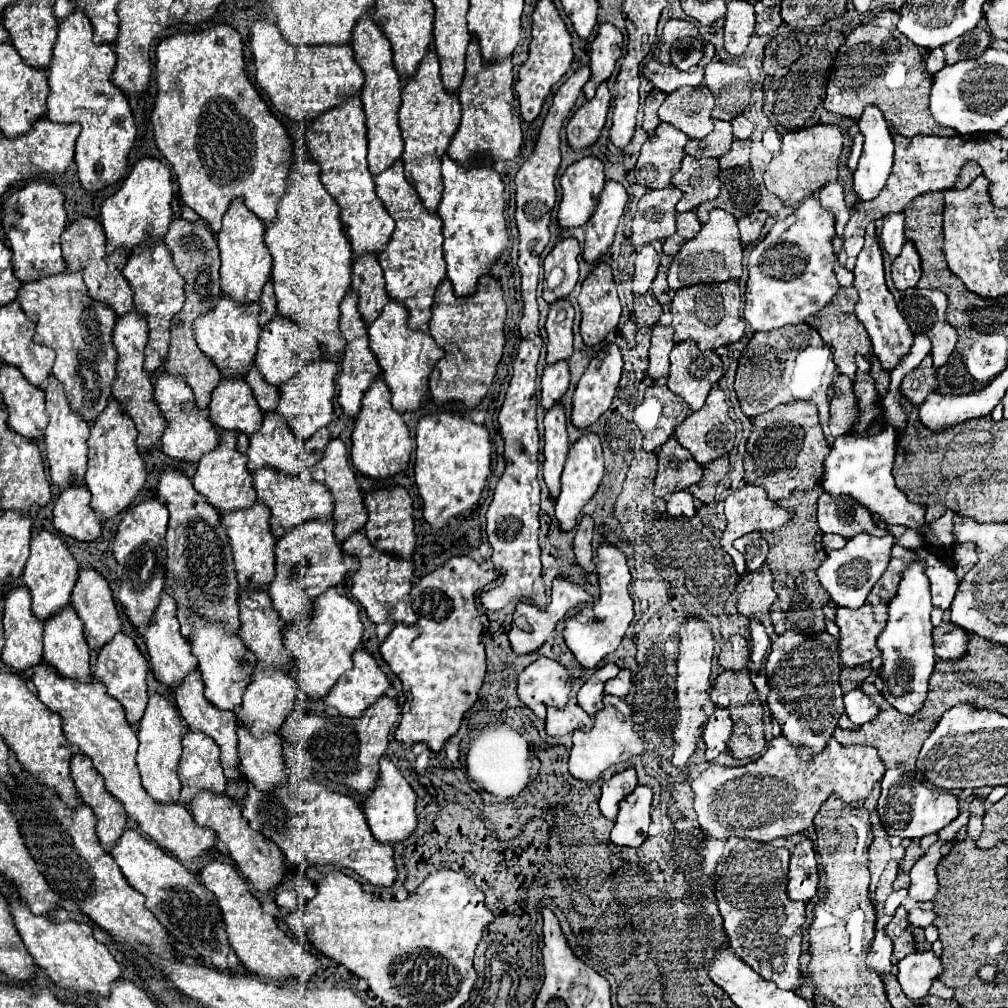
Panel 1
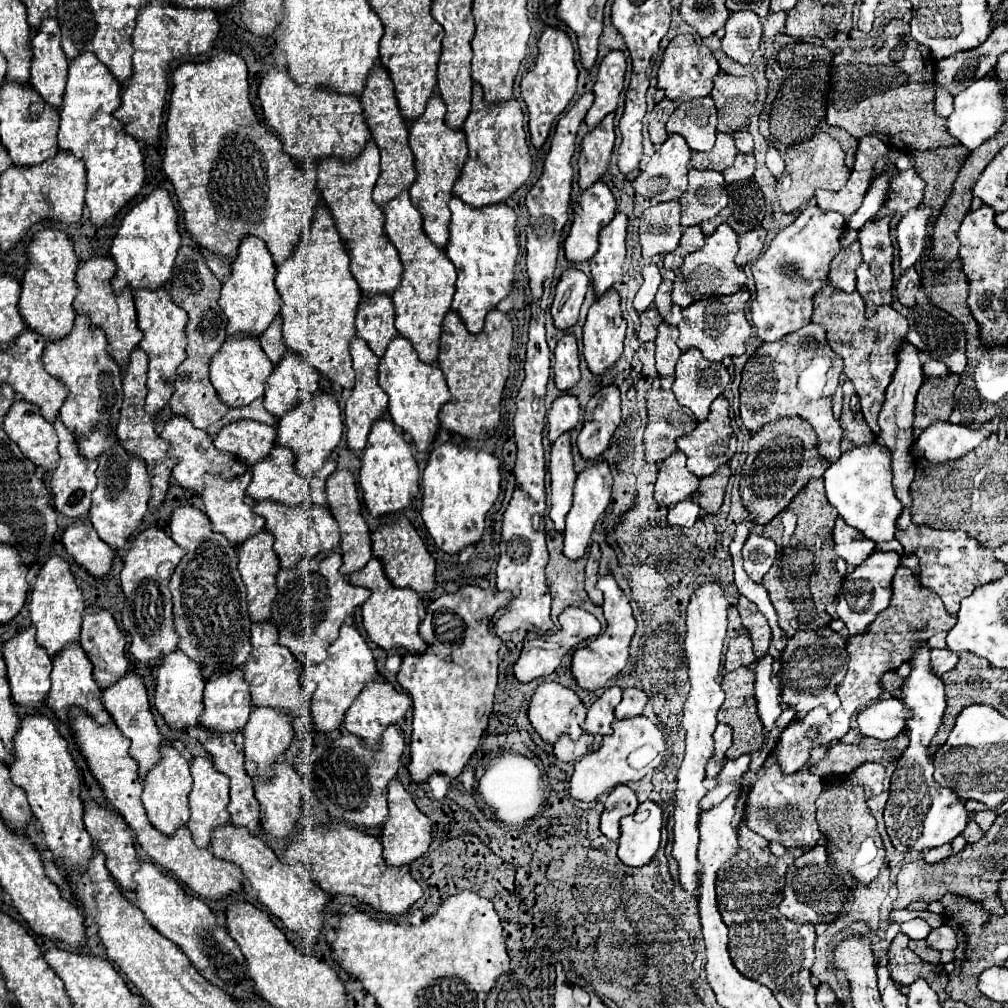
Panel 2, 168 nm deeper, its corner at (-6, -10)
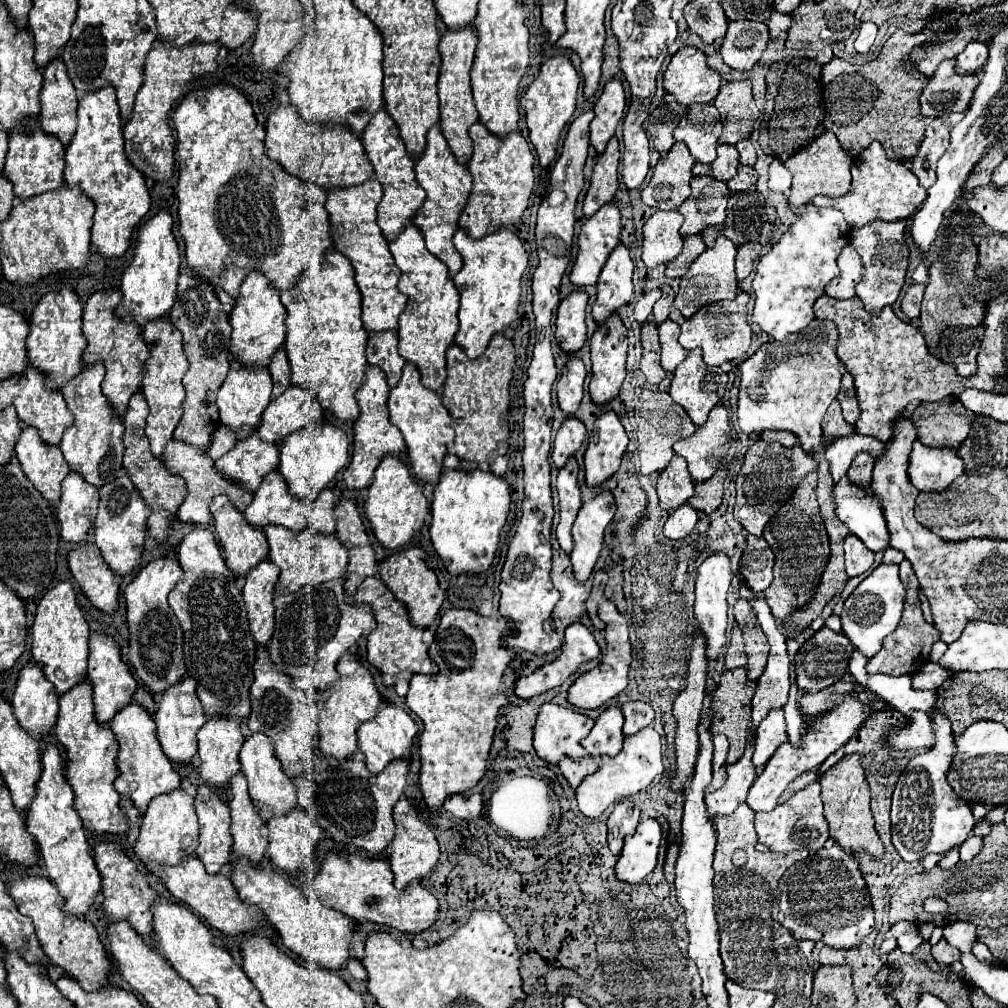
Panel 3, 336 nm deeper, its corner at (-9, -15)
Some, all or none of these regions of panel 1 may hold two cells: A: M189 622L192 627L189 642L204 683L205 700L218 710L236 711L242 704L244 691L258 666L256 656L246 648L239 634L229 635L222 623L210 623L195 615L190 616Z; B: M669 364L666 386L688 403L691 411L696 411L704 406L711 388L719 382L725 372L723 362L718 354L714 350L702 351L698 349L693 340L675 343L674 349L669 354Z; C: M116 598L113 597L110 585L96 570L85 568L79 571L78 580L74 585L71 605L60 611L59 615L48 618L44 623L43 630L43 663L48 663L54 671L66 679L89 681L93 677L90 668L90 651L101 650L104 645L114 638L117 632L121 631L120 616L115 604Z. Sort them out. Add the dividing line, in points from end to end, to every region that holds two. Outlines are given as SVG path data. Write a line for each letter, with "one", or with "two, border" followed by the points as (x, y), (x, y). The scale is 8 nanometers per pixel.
A: one
B: one
C: two, border (71, 605), (72, 610), (83, 624), (83, 636), (90, 649)

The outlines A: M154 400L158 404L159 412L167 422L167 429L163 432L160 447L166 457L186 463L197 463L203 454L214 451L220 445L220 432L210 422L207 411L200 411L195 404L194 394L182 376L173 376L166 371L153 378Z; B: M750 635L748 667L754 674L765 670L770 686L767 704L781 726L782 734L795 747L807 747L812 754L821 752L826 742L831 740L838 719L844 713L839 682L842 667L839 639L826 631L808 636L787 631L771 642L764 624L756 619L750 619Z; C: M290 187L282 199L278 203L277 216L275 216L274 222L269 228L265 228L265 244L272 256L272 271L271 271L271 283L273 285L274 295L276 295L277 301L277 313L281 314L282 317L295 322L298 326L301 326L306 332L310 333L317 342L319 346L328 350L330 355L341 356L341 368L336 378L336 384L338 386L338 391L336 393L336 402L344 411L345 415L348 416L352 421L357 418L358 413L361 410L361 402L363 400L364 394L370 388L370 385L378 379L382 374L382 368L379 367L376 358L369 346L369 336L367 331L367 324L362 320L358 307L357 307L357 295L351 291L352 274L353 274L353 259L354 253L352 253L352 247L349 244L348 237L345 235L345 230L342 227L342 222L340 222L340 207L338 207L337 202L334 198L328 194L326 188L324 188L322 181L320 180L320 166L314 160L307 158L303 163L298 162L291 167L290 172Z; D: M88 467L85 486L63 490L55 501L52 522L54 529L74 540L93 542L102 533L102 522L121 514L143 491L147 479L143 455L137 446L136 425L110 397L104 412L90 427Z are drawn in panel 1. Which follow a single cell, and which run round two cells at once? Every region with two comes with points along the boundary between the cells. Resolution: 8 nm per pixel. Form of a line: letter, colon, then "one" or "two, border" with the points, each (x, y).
A: one
B: two, border (771, 642), (766, 653), (764, 668)
C: two, border (350, 291), (339, 303), (340, 315), (338, 326), (344, 340), (344, 350), (341, 356)
D: two, border (85, 486), (90, 495), (89, 505), (101, 522)

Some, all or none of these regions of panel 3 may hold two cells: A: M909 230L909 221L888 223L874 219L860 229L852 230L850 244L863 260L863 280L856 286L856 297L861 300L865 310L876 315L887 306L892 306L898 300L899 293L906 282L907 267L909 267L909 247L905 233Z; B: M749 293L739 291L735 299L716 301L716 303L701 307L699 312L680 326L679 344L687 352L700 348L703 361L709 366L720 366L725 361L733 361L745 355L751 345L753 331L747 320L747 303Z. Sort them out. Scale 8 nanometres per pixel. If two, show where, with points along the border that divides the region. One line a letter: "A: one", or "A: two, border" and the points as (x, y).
A: one
B: one

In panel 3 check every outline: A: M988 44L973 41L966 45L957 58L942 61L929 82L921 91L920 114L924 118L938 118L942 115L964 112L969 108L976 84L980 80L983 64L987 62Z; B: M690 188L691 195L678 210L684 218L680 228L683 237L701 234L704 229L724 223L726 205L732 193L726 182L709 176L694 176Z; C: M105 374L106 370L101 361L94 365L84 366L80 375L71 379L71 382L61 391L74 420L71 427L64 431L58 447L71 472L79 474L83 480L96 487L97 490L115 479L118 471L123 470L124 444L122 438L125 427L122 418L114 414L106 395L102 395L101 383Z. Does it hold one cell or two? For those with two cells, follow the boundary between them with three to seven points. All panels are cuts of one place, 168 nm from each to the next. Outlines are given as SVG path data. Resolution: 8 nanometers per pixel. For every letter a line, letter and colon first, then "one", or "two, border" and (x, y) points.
A: two, border (956, 58), (954, 69), (957, 73), (964, 75), (977, 71), (980, 72)
B: one
C: one

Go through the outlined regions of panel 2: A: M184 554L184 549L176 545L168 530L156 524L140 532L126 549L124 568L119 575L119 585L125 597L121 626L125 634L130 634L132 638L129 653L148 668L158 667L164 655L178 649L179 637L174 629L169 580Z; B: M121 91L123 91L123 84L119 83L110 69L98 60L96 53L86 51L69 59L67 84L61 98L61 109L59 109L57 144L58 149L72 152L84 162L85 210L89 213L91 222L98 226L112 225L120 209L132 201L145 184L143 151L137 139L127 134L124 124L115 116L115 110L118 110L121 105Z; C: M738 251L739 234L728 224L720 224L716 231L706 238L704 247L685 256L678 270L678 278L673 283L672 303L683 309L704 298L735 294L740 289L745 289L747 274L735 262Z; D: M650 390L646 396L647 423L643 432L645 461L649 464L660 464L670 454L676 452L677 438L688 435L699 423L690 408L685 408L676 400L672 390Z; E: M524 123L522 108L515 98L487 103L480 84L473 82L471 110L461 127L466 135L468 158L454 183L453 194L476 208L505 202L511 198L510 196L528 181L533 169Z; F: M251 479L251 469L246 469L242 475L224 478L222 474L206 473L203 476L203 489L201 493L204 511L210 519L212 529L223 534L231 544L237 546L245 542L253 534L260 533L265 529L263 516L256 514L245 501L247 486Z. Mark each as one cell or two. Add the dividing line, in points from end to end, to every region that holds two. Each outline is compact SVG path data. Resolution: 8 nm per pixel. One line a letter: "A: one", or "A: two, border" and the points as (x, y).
A: one
B: one
C: one
D: one
E: one
F: one

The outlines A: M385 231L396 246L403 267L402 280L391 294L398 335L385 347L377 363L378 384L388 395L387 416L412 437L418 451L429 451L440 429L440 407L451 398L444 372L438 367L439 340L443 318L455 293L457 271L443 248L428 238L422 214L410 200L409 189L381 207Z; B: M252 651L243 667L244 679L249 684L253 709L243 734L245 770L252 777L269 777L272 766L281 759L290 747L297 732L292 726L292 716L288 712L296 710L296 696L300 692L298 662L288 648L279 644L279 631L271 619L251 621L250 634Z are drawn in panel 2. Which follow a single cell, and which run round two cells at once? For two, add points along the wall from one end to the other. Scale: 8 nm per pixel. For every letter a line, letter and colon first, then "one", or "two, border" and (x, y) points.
A: two, border (398, 334), (401, 334), (411, 344), (423, 361), (436, 361)
B: two, border (253, 707), (256, 705), (270, 705), (285, 710)

